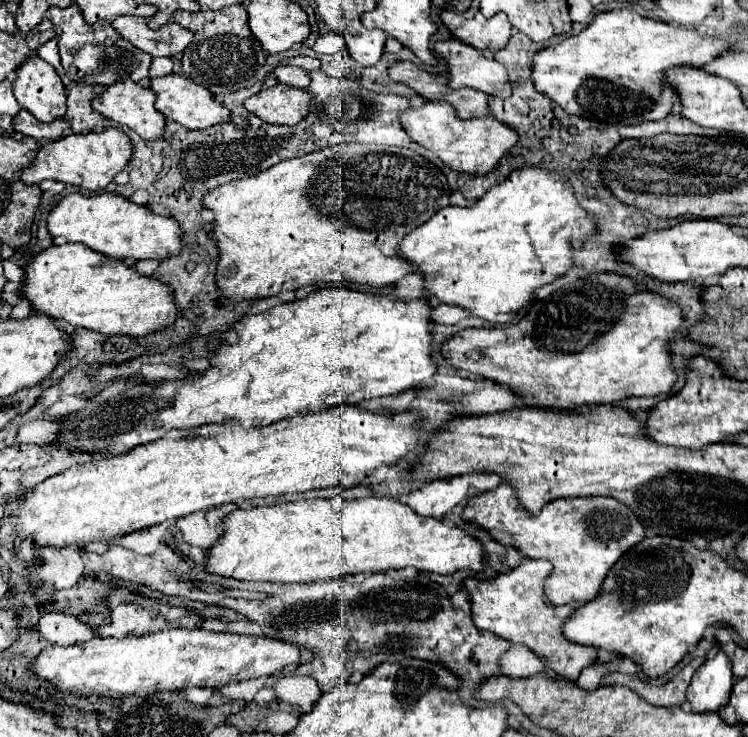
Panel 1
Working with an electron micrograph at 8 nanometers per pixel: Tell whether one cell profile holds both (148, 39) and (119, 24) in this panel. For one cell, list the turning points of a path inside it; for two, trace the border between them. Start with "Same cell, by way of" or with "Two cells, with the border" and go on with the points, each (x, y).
Same cell, by way of (135, 29)

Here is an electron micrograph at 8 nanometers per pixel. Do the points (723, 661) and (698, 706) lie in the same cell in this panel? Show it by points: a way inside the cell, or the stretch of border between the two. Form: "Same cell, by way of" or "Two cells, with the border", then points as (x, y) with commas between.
Same cell, by way of (708, 699)

